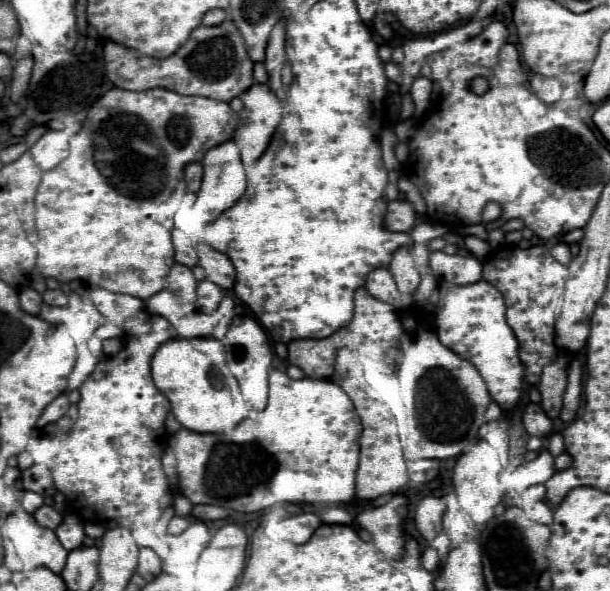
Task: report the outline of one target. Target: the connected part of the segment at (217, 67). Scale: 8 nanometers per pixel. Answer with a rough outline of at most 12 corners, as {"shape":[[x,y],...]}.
{"shape":[[231,20],[157,60],[104,40],[109,80],[231,102],[253,60]]}

